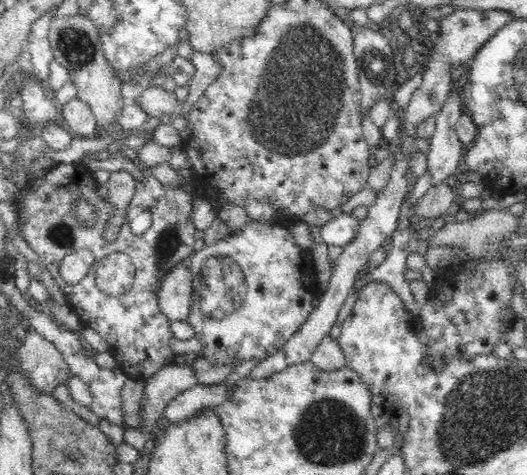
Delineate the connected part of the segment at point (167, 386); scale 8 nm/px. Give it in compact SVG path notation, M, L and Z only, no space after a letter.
M189 364L168 365L152 379L146 380L144 395L147 400L140 409L140 426L151 431L170 401L194 385L198 385L198 378Z

